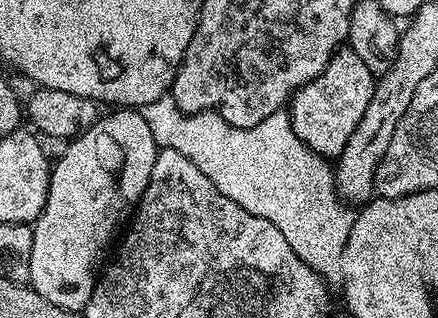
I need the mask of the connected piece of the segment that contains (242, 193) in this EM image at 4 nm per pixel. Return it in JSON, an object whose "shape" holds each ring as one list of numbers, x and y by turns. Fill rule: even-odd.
{"shape":[[170,95,156,99,156,103,141,106,140,112,159,149,180,151,184,159,192,159,192,163,196,163,196,167,212,179,212,187,216,187,220,195,228,195,228,199,244,207,244,211,260,215,260,219,268,219,268,223,276,226,280,235,288,239,288,247,292,247,292,251,296,251,296,255,300,255,312,271,319,273,322,280,331,286,341,286,344,247,348,243,356,213,338,196,334,187,334,170,327,158,311,151,298,138,296,131,292,131,289,112,268,115,268,119,256,123,256,127,251,129,232,127,219,113,186,113]]}

